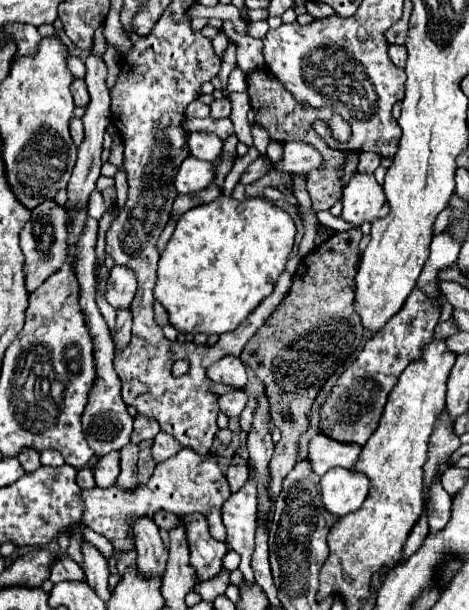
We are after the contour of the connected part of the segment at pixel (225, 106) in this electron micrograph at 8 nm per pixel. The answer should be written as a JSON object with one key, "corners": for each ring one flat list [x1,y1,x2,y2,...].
{"corners":[[214,100,210,104,210,116,212,118,222,118,222,116,230,116,230,100]]}

